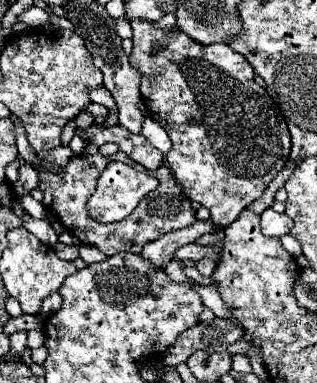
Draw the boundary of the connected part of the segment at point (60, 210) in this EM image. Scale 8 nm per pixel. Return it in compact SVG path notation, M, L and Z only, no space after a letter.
M118 151L117 154L109 157L103 157L99 153L95 153L91 157L75 155L75 157L71 157L67 161L67 165L63 165L61 173L53 173L43 165L37 169L39 189L43 191L45 209L51 211L53 215L57 215L57 219L61 219L65 229L71 235L75 235L81 243L93 245L99 251L103 251L105 255L109 255L109 257L115 255L115 253L123 253L123 251L139 253L145 243L157 239L159 235L165 235L165 233L175 231L175 229L189 227L189 225L193 225L197 221L195 211L191 209L191 201L185 197L183 189L175 183L171 169L165 167L165 165L159 167L155 173L151 173L151 175L155 175L155 179L159 179L159 187L155 191L151 191L149 195L145 195L129 217L121 219L119 223L109 223L109 225L93 221L85 211L85 201L94 193L97 179L103 169L107 167L107 163L120 161L120 153Z

